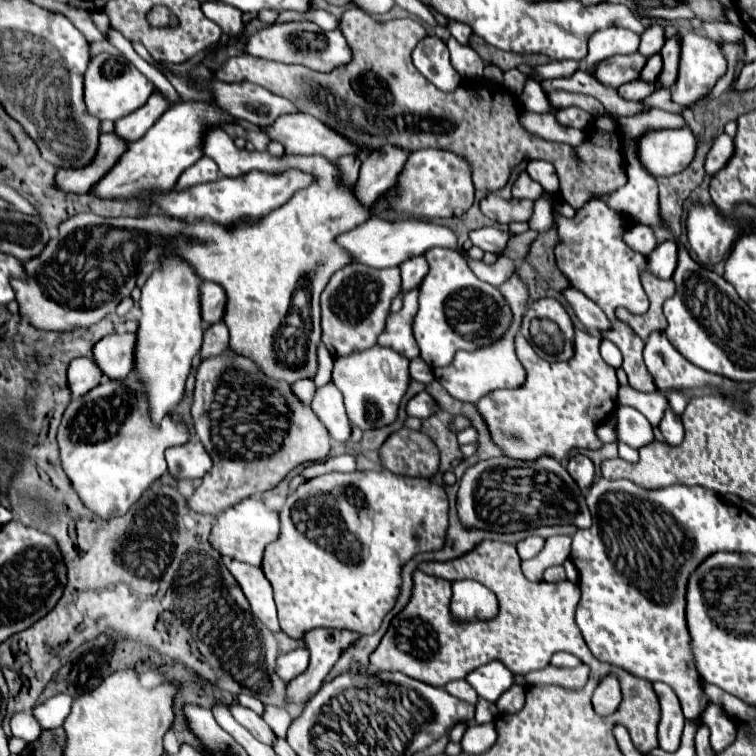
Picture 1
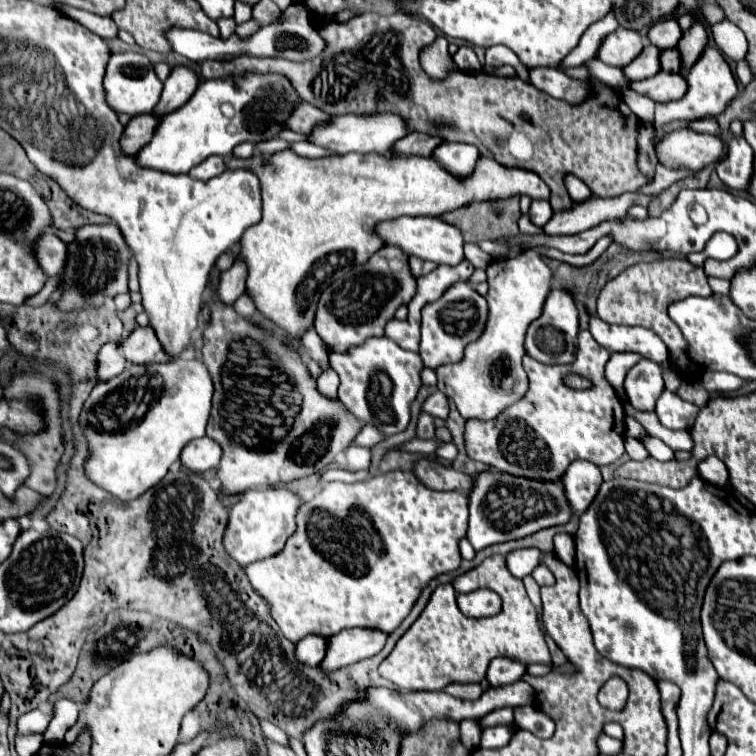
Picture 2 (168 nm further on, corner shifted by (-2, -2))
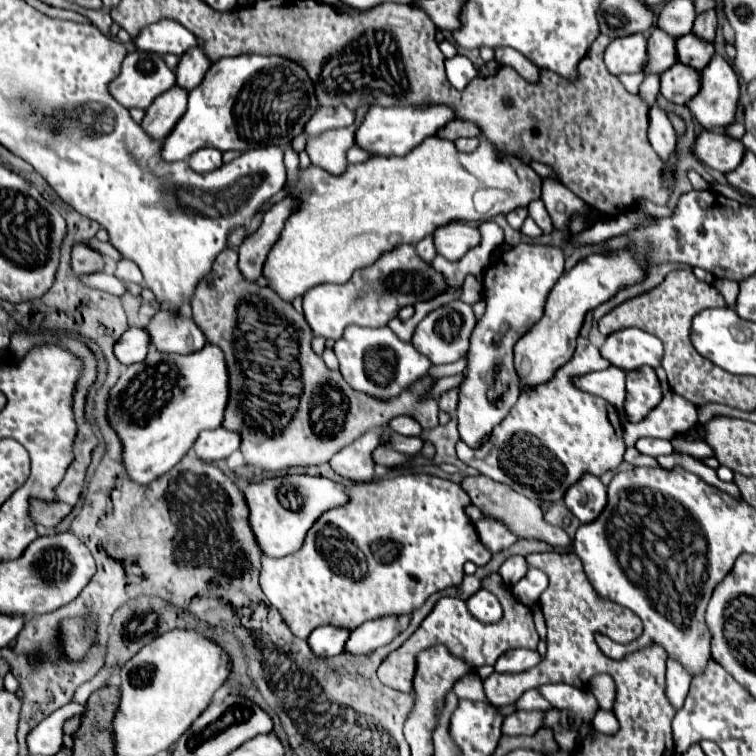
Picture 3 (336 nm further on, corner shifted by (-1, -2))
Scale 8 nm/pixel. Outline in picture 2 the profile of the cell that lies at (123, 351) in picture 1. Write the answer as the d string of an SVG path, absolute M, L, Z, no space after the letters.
M152 326L136 328L130 338L122 340L120 350L124 358L132 364L150 364L150 362L170 362L172 356L162 348Z

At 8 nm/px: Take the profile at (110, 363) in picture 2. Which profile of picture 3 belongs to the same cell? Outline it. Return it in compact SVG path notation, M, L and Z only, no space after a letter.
M129 328L119 338L119 342L115 344L113 352L115 352L115 358L123 366L131 366L135 362L143 362L145 354L147 354L147 348L149 348L149 336L147 336L147 332L141 330L141 328Z

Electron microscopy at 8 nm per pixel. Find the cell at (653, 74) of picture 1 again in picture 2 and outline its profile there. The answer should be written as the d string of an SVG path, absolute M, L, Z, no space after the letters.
M676 48L664 50L660 56L660 62L662 62L662 70L676 72L676 74L680 72L680 54L676 54Z

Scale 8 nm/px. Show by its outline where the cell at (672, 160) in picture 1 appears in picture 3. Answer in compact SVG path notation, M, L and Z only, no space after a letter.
M703 130L691 146L691 154L699 162L723 174L739 166L743 152L745 146L739 140L733 140L723 132L711 132L711 130Z

